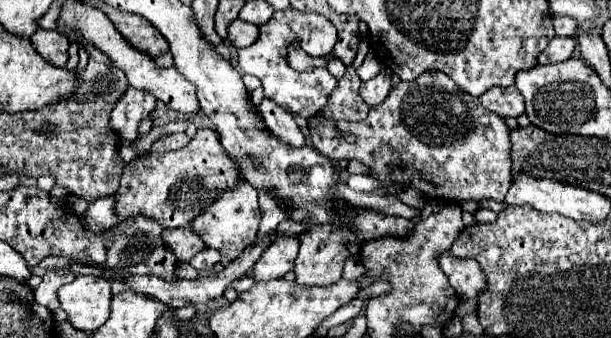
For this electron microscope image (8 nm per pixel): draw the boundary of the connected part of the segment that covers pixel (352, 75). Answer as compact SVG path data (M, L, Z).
M347 65L345 75L339 79L337 87L333 89L327 105L319 111L331 119L347 119L347 121L363 121L369 113L369 105L359 95L361 79L353 65Z

